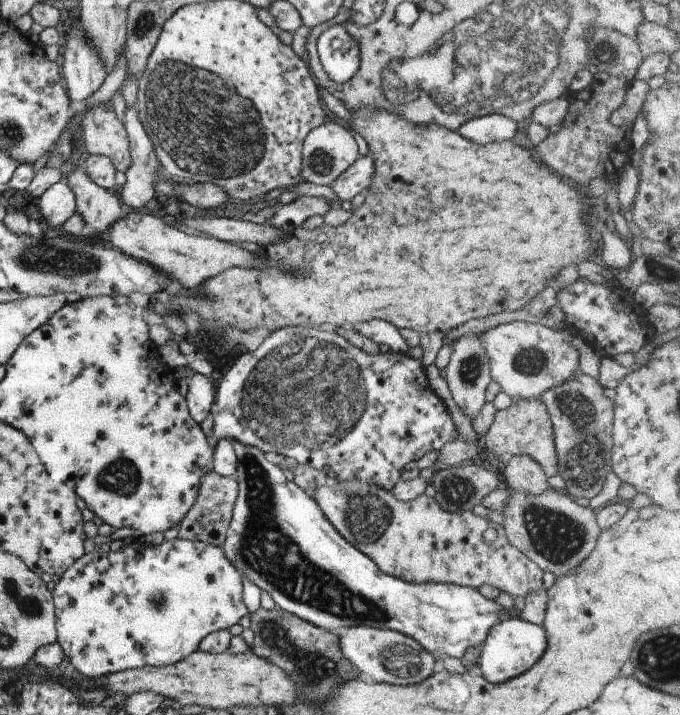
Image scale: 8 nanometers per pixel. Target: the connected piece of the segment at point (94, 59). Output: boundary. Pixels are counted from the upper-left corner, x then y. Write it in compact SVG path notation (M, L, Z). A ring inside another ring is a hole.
M80 25L69 29L63 46L63 80L68 99L87 100L107 77L108 71Z

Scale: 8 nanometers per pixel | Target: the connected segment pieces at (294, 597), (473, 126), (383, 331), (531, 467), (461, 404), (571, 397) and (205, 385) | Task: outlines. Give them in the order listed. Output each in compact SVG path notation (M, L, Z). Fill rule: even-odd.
M236 441L232 444L237 458L234 472L238 496L219 548L240 577L268 594L280 610L323 631L337 633L345 627L364 625L399 632L417 642L437 663L444 657L460 659L467 647L482 644L491 626L501 618L510 617L500 614L503 608L483 598L477 589L452 583L407 583L381 573L365 554L337 533L311 497L285 479L281 467L267 462L257 448Z
M485 114L462 123L456 132L476 144L494 141L511 141L516 136L518 124L501 114Z
M369 320L369 322L357 324L353 329L364 338L371 340L382 350L388 349L390 351L401 352L402 354L408 353L408 347L399 335L398 330L387 322L383 322L383 320Z
M508 456L504 462L500 479L508 490L539 495L549 488L542 469L528 456Z
M466 335L460 337L457 341L452 342L453 350L449 363L442 370L443 378L453 403L465 414L469 420L473 419L486 404L484 393L488 383L491 381L489 364L486 353L483 351L480 341L475 335Z
M579 373L543 393L539 399L546 407L552 424L557 473L563 480L563 492L571 497L590 500L601 490L605 477L612 471L612 400L603 395L597 380Z
M196 373L189 378L184 400L189 417L197 425L206 418L208 413L213 411L215 392L210 378Z

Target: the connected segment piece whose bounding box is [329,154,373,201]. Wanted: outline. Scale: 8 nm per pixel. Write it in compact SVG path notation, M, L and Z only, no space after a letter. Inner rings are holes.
M367 154L359 156L336 180L330 183L330 188L339 200L351 199L370 184L373 174L372 159Z

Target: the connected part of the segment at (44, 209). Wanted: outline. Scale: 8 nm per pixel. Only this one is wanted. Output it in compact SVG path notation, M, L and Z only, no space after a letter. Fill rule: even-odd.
M63 180L49 186L38 199L41 221L47 223L49 232L60 230L61 226L76 212L73 192Z

